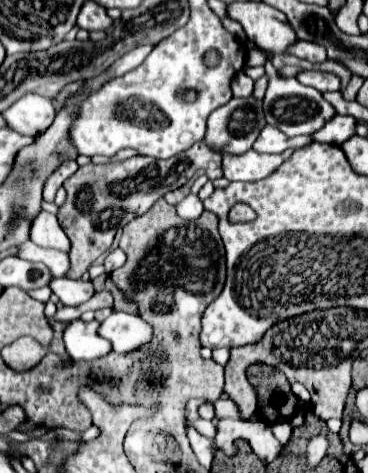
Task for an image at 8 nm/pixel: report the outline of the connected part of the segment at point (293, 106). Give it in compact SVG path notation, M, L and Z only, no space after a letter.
M264 51L266 53L266 73L270 77L270 85L264 97L264 115L266 121L274 127L278 127L282 133L286 133L288 137L296 137L296 135L312 135L318 129L324 127L324 123L328 123L336 109L322 97L320 91L316 91L314 87L306 87L302 85L298 79L284 79L278 75L278 71L272 65L272 51Z

